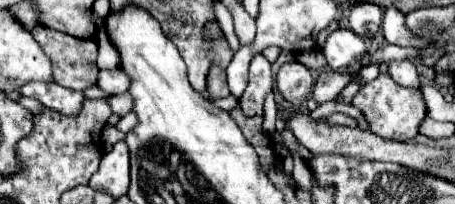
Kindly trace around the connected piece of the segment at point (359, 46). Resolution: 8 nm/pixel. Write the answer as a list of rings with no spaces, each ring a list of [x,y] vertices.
[[[337,28],[321,48],[327,58],[327,64],[333,70],[345,70],[351,62],[361,60],[367,52],[367,44],[361,36],[353,34],[351,30]]]

